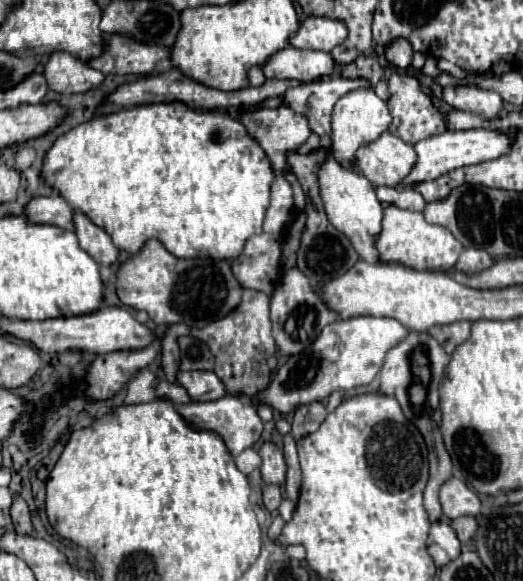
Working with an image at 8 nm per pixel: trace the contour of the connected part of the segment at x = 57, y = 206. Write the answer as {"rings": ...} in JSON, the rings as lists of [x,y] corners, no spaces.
{"rings":[[[33,197],[25,205],[25,217],[27,223],[49,223],[57,225],[59,215],[73,215],[73,209],[69,203],[65,203],[61,197]]]}

